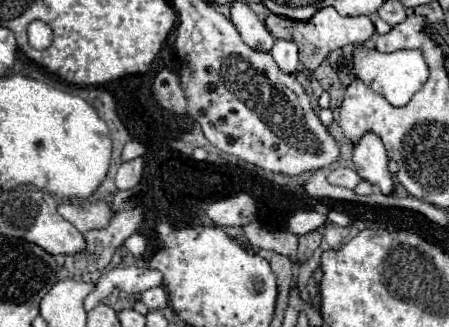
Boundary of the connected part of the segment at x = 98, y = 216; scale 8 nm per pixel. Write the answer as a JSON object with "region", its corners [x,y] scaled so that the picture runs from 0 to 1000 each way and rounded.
{"region":[[[218,612],[192,630],[165,630],[165,624],[134,624],[129,648],[138,667],[160,679],[178,709],[205,703],[205,697],[236,697],[254,661],[254,636],[241,612]]]}

